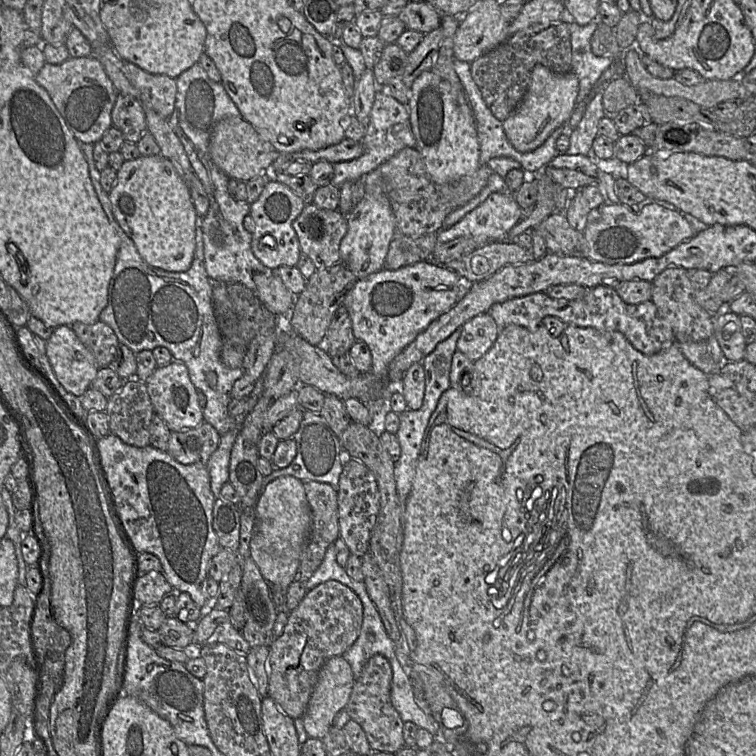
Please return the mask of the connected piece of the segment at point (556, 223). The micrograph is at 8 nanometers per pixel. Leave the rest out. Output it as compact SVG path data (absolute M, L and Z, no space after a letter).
M554 212L533 230L543 237L550 253L563 256L583 254L584 235L570 227L562 212Z

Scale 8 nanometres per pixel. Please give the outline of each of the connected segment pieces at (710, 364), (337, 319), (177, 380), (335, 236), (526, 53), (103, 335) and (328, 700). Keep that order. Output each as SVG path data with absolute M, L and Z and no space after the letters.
M715 335L704 341L682 341L679 346L684 356L708 376L719 372L728 361Z
M340 305L335 311L327 333L323 339L323 344L319 344L330 357L350 351L356 342L352 330L352 322L348 311L344 305Z
M172 360L165 366L157 366L146 381L146 389L155 414L164 421L171 432L192 429L204 422L203 410L197 399L197 389L182 361Z
M314 204L305 205L301 214L293 222L301 252L307 255L317 270L325 269L340 262L340 243L347 232L347 218L338 210L326 210Z
M569 18L552 24L548 28L536 33L516 33L490 52L480 56L470 63L471 75L480 89L482 97L493 115L504 121L520 104L530 84L532 70L536 64L542 64L554 73L572 72L572 48Z
M98 320L92 324L76 322L70 327L92 353L99 368L108 367L116 358L119 341L110 326Z
M343 656L332 657L322 665L307 709L302 716L303 725L309 738L323 739L327 735L334 725L337 714L342 709L346 709L354 683L351 666Z

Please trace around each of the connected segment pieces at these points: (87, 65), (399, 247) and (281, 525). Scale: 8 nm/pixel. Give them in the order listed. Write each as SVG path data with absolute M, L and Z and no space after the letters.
M69 57L60 64L46 62L35 79L48 92L78 142L95 144L112 126L111 113L119 92L96 57Z
M395 226L395 236L389 245L384 269L397 270L417 262L431 261L436 245L437 233L427 234L419 238L411 238L397 235Z
M282 476L265 486L256 503L250 554L267 582L288 589L295 580L311 526L311 509L301 480L293 476Z

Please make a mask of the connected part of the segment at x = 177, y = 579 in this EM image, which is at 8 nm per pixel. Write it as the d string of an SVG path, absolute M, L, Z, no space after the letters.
M108 434L98 440L99 454L111 488L117 515L134 550L140 554L154 554L161 562L162 573L174 590L186 592L198 607L208 600L202 594L202 582L208 577L209 562L223 548L213 529L215 497L211 491L210 476L202 464L184 465L167 451L151 445L140 448L124 443L119 437Z

